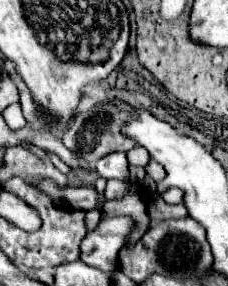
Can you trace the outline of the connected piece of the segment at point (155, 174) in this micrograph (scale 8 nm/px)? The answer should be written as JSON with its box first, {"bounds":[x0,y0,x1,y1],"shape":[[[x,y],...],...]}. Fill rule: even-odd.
{"bounds":[144,160,166,182],"shape":[[[150,160],[144,169],[146,173],[156,182],[163,180],[166,176],[164,168],[154,160]]]}

